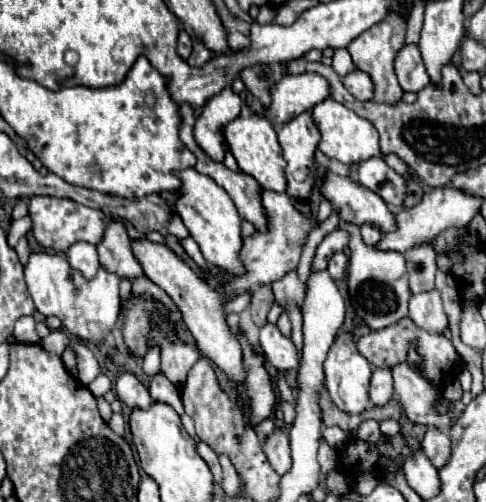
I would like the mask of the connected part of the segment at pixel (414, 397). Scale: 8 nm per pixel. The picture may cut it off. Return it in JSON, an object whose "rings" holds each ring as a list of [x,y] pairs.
{"rings":[[[407,363],[393,365],[391,373],[395,381],[395,397],[411,421],[423,423],[423,425],[435,425],[439,429],[449,427],[457,421],[461,411],[453,405],[447,415],[437,415],[431,409],[439,391],[433,385],[429,385],[427,381],[423,381],[423,377],[413,373]]]}

